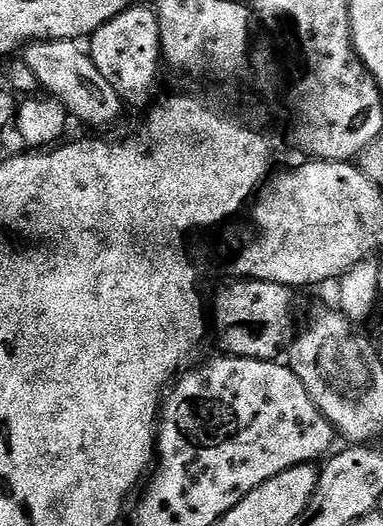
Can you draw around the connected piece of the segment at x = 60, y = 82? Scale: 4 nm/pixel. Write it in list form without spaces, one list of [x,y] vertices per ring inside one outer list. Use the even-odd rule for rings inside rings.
[[[32,42],[24,48],[23,59],[31,71],[35,72],[38,84],[50,96],[63,103],[68,116],[74,116],[91,127],[107,127],[125,111],[125,105],[118,93],[98,71],[88,52],[78,42]]]

